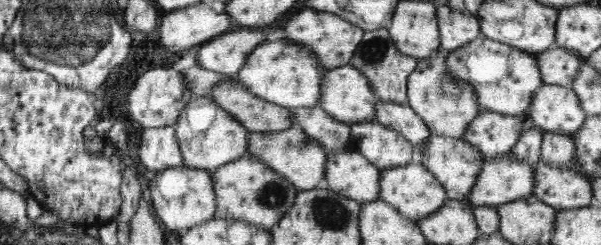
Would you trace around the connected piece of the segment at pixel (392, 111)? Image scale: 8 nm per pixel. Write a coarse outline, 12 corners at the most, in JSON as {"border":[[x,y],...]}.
{"border":[[374,104],[374,120],[420,148],[431,136],[408,105]]}

